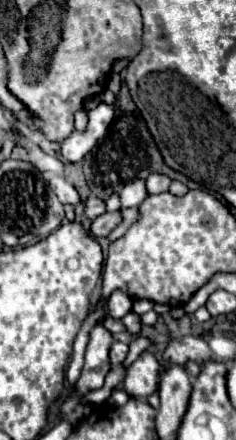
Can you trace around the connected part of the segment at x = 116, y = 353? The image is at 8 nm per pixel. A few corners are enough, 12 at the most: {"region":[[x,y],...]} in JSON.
{"region":[[114,342],[110,348],[112,368],[124,362],[128,346]]}

